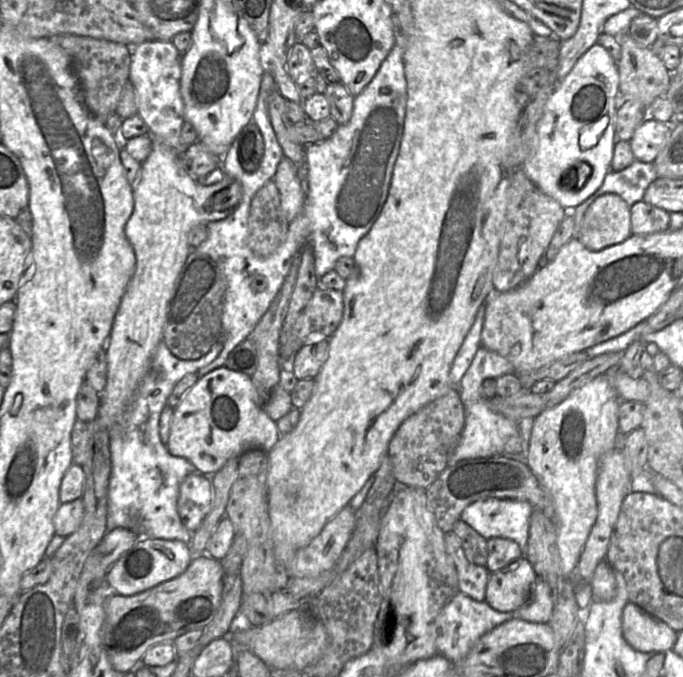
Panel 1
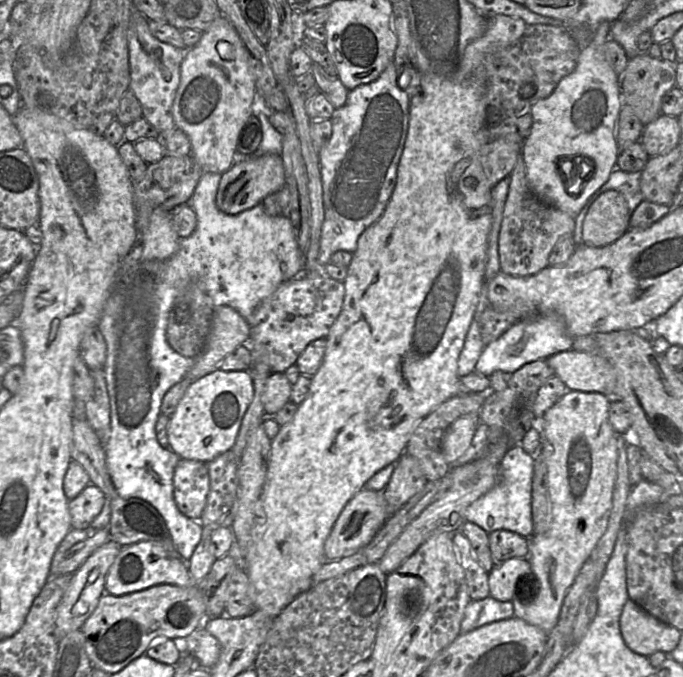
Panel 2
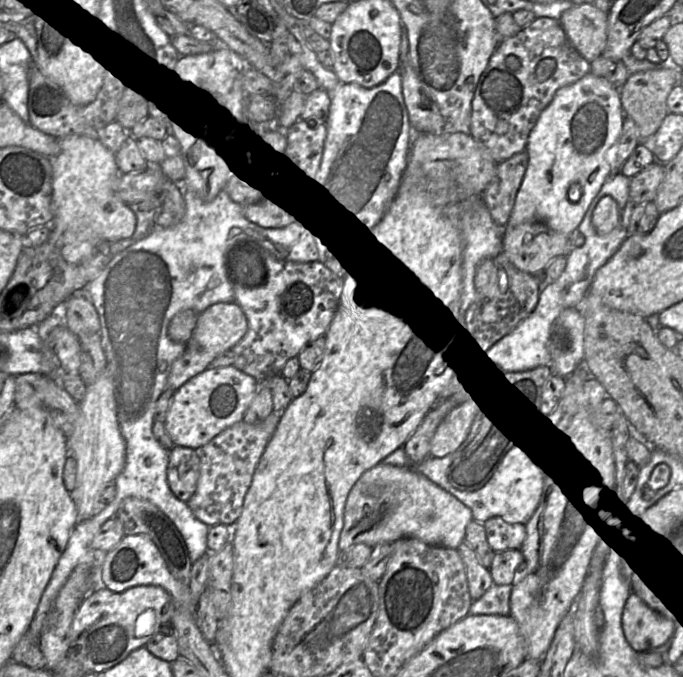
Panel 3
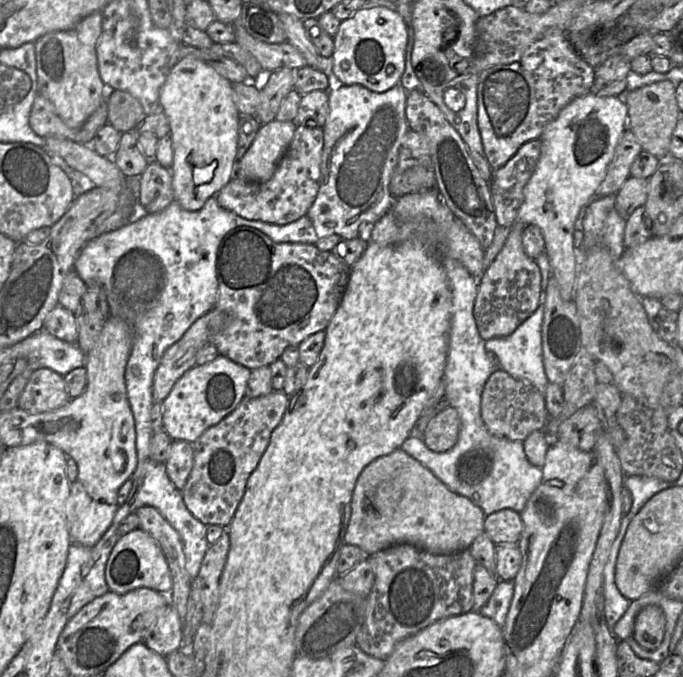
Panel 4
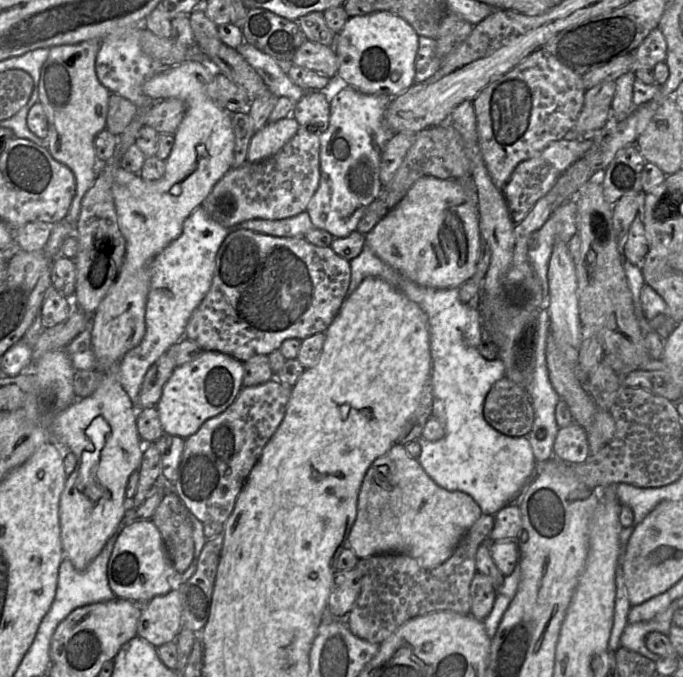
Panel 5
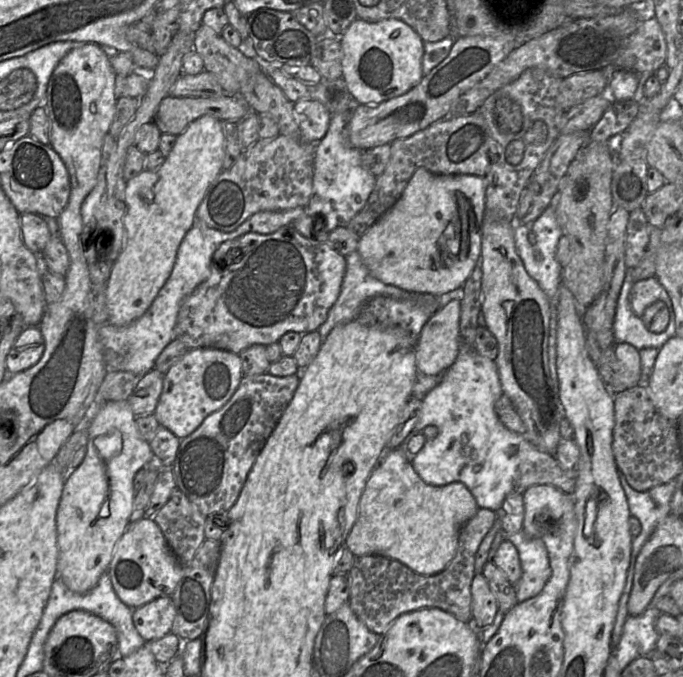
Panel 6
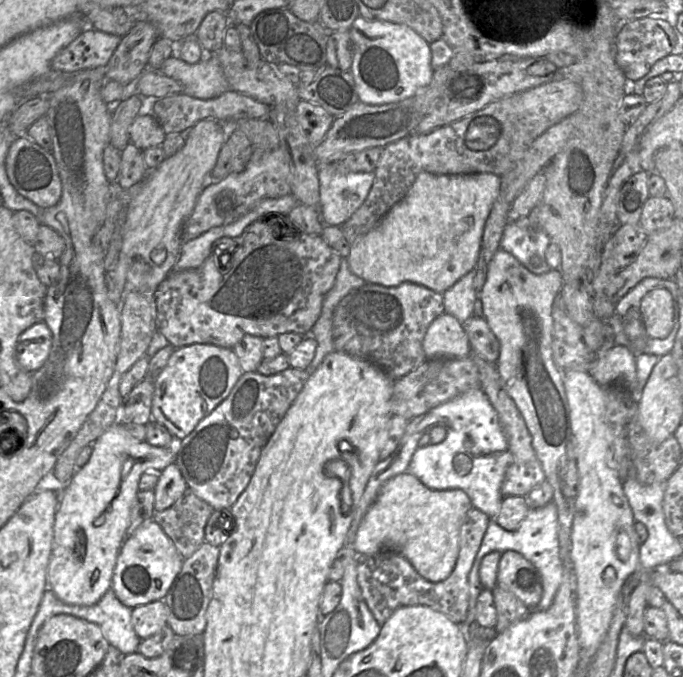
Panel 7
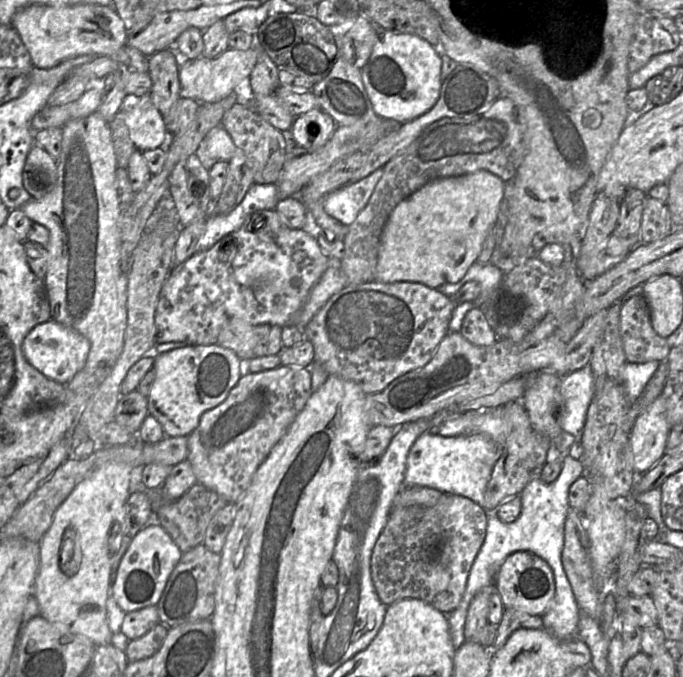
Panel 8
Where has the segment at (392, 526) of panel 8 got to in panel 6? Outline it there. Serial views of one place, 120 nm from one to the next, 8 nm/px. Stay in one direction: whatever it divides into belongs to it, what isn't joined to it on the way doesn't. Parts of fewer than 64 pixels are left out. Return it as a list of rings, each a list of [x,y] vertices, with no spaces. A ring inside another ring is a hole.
[[[479,508],[461,529],[455,557],[444,570],[431,576],[420,575],[403,563],[382,555],[356,557],[348,572],[350,608],[377,635],[382,635],[400,615],[422,608],[439,608],[461,622],[472,623],[471,584],[476,575],[475,556],[483,539],[496,523],[496,512]]]

